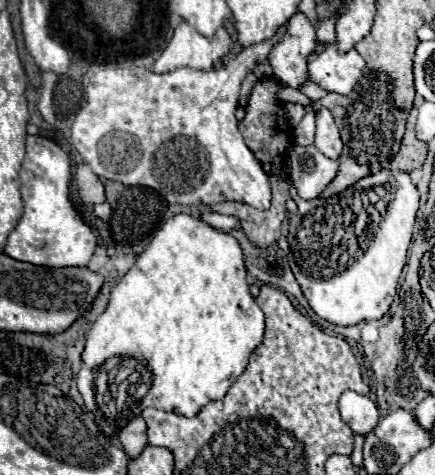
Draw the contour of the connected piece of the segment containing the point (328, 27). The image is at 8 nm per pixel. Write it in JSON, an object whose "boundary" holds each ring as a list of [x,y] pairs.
{"boundary":[[[334,16],[320,22],[320,26],[318,26],[318,40],[326,42],[326,44],[334,40],[334,22],[336,22]]]}

